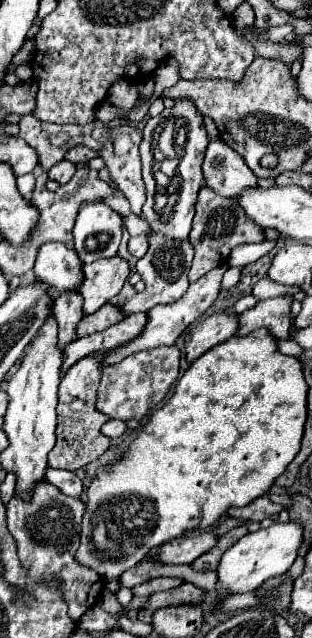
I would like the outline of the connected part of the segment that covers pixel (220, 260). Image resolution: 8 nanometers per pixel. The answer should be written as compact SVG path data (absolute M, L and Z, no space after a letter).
M201 187L195 209L197 209L197 213L195 213L193 229L191 229L191 235L189 235L191 243L195 247L193 265L189 269L189 281L191 283L195 283L201 275L211 271L213 267L223 265L235 245L265 241L265 231L245 217L243 209L239 207L239 203L235 199L219 197L219 193L215 193L215 191L207 189L207 187Z

